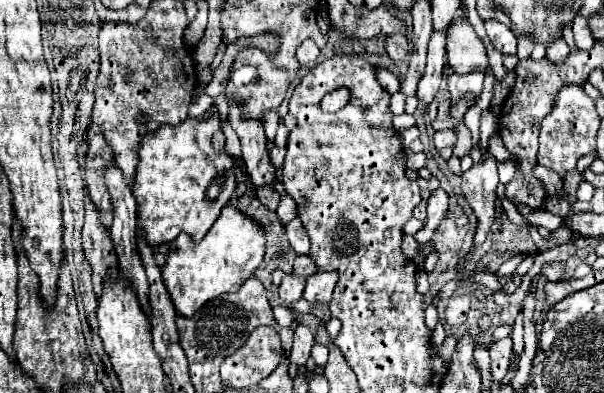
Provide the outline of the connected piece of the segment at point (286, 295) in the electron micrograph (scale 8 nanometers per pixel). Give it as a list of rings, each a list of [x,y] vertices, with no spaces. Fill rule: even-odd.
[[[294,273],[284,275],[282,283],[280,283],[280,299],[284,305],[296,303],[298,299],[302,299],[302,291],[304,291],[304,277],[298,277]]]

